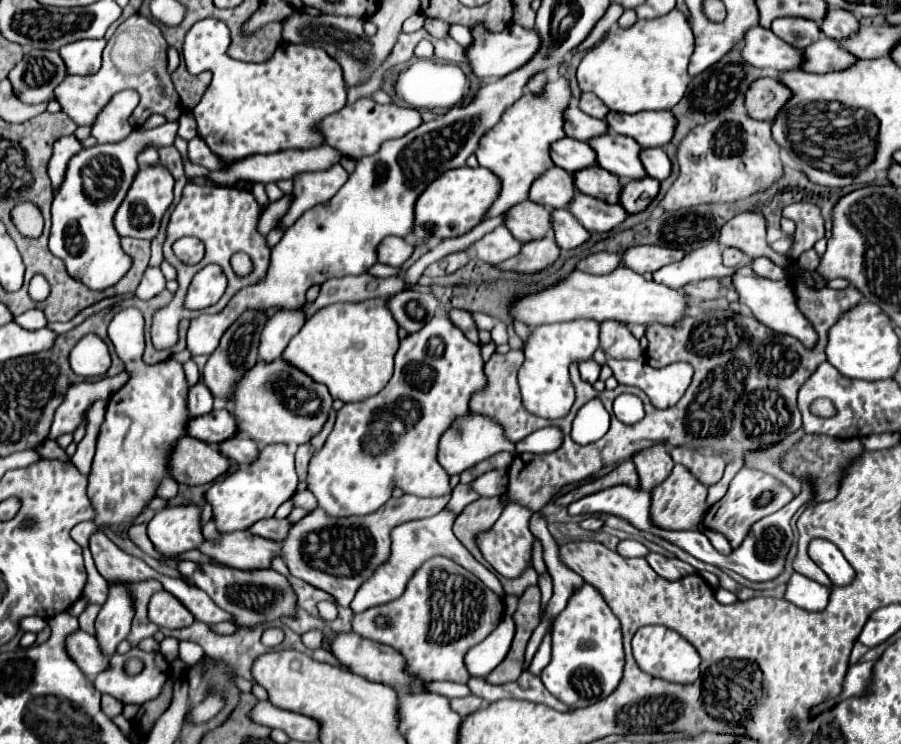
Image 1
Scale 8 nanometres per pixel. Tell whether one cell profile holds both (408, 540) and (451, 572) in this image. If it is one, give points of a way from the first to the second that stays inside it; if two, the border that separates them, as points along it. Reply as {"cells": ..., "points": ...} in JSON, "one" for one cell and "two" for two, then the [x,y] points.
{"cells":"two","points":[[406,588],[416,570],[432,556],[439,555],[445,556],[467,568],[485,585],[488,585],[488,588]]}

